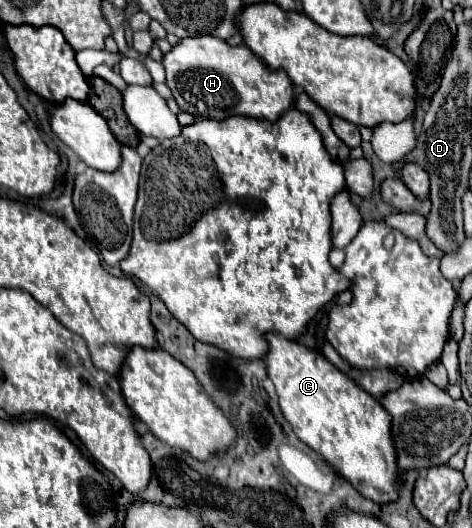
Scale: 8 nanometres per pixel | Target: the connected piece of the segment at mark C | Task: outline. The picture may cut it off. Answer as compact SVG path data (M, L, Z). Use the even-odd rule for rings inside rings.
M266 334L264 340L268 342L268 352L264 356L268 378L272 380L278 396L280 410L296 436L308 444L312 450L320 452L332 466L336 466L338 474L344 476L352 486L372 502L388 504L398 498L398 468L396 468L396 454L390 438L390 416L382 408L382 404L372 398L364 388L356 386L352 378L348 378L342 370L330 364L318 350L298 344L296 340L288 340L282 334Z

